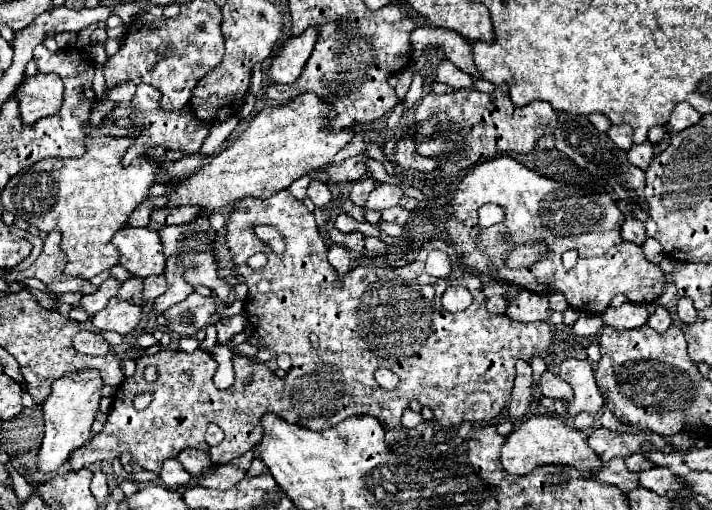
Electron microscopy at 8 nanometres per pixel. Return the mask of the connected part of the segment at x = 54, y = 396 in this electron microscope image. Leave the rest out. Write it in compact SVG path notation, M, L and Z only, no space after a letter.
M86 370L82 372L76 380L56 380L52 384L50 396L44 400L42 410L44 410L44 438L42 446L36 456L36 472L38 474L50 474L56 472L62 464L68 462L70 454L84 446L90 438L90 426L94 422L96 410L100 406L100 388L102 388L102 378L96 374L96 370Z

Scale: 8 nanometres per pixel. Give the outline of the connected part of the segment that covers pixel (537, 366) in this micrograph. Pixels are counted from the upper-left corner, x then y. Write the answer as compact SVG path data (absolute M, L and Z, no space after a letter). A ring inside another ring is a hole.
M534 354L532 360L530 360L530 364L532 364L532 370L534 370L534 398L540 398L542 394L540 394L540 390L538 390L538 378L540 378L540 374L546 370L546 362L544 362L542 356Z

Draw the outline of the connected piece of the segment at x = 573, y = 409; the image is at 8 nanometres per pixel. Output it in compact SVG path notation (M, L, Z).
M566 358L560 364L558 374L574 390L574 398L562 402L570 416L576 416L580 412L598 414L602 410L604 398L602 398L602 392L600 392L596 380L594 380L594 368L592 368L592 364L588 360Z

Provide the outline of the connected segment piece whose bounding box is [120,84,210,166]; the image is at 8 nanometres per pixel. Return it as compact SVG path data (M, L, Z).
M140 84L136 88L136 94L132 98L132 106L142 112L142 130L140 134L134 138L134 144L124 152L122 156L122 164L130 164L132 158L140 158L146 154L148 148L164 148L164 150L176 150L176 152L182 152L186 156L190 154L196 154L200 144L204 142L204 138L208 136L208 130L210 126L200 126L198 122L192 122L192 114L188 114L188 110L162 110L160 104L160 92L154 88L154 86L148 86L148 84Z

